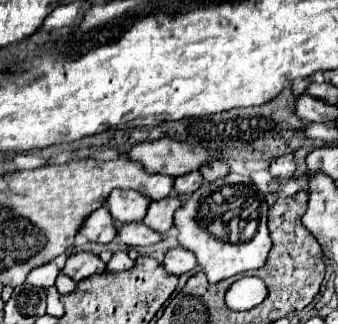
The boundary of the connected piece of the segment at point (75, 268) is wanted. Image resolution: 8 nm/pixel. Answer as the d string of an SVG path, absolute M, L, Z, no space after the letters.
M77 252L71 254L63 266L63 274L67 274L69 278L73 278L75 282L81 282L93 274L99 274L105 270L105 262L101 262L99 256L91 254L91 252Z

